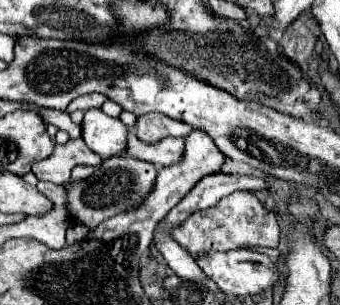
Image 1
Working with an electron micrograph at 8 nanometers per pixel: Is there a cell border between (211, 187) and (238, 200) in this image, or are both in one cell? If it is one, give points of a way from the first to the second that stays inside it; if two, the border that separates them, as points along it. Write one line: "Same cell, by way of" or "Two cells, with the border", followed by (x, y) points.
Two cells, with the border (172, 236), (173, 231), (179, 228), (179, 225), (182, 225), (193, 213), (214, 207), (223, 197), (230, 195), (233, 191), (245, 190), (253, 192)

